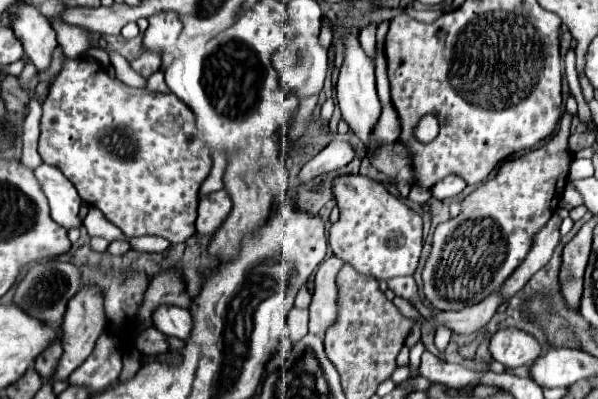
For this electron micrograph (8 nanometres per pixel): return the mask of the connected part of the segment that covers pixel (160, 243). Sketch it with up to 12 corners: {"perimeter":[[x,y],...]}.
{"perimeter":[[161,236],[133,238],[141,252],[163,252],[169,242]]}

